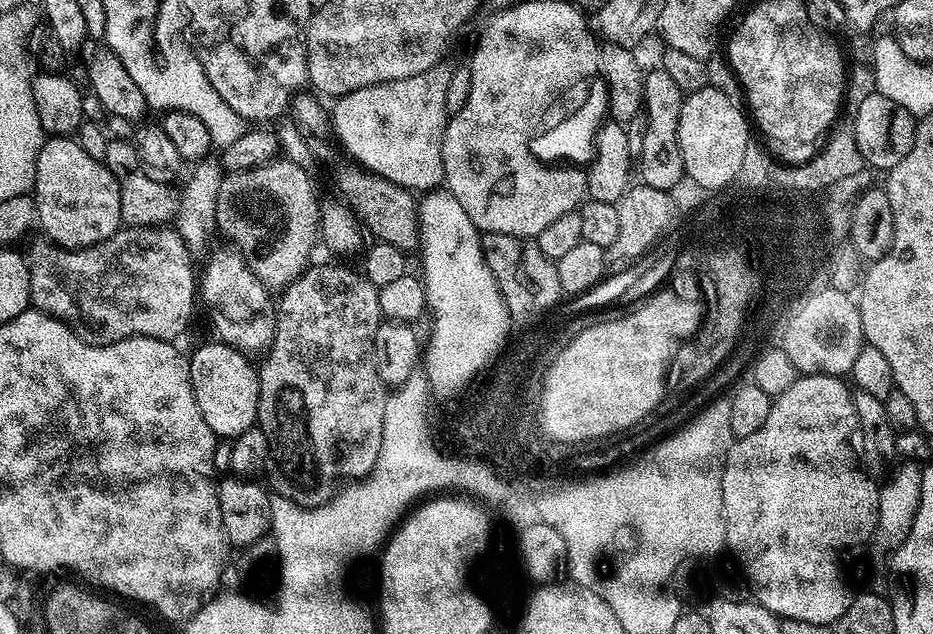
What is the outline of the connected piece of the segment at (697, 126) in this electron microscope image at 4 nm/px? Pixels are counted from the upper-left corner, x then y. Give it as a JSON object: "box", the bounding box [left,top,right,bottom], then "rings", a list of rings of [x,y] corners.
{"box":[678,86,750,188],"rings":[[[715,86],[685,95],[682,114],[678,118],[678,146],[682,150],[684,175],[698,187],[724,188],[741,175],[743,158],[746,157],[750,141],[750,120],[745,109],[741,105],[740,108]]]}

